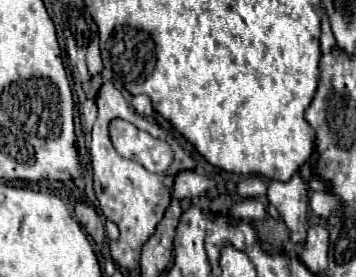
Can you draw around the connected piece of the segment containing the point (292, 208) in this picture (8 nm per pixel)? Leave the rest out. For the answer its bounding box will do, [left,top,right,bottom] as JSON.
[268,163,312,245]

